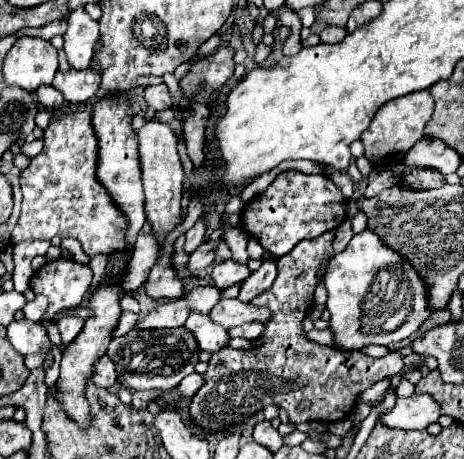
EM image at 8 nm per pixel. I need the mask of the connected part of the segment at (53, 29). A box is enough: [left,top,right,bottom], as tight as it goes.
[17,19,67,40]

